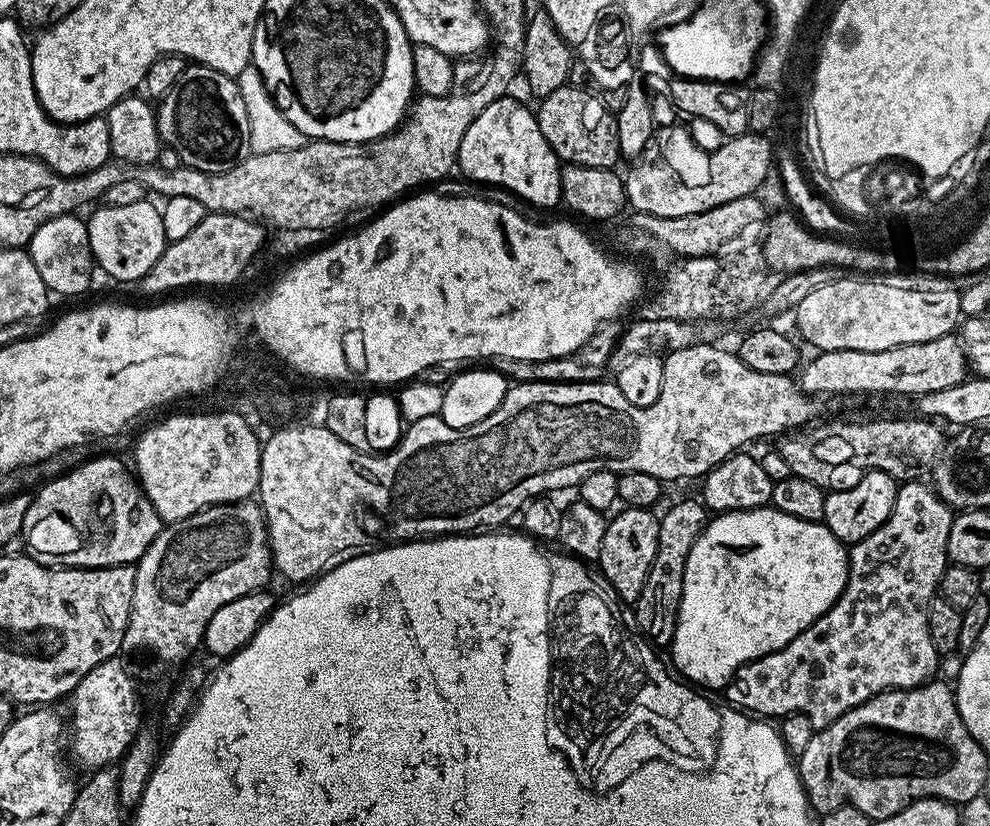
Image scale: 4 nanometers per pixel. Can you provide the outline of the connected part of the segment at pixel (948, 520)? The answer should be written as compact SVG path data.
M904 482L897 487L894 510L890 510L890 518L886 522L882 522L882 526L878 526L878 530L874 530L874 534L862 538L848 548L848 581L838 598L838 602L834 602L834 606L830 606L830 610L826 610L826 614L822 614L822 618L814 621L806 631L798 634L798 638L794 638L794 642L790 642L782 650L766 654L761 660L752 660L739 668L732 683L726 689L726 695L729 698L727 701L731 705L743 710L745 713L755 714L760 718L772 718L768 716L783 718L789 716L791 712L801 712L810 717L813 726L819 730L830 722L834 722L842 714L854 710L862 702L874 698L880 692L892 689L916 688L920 684L925 684L932 680L937 675L938 653L934 642L930 642L928 607L933 596L937 595L940 579L945 568L949 567L950 564L948 559L948 539L950 538L950 526L952 525L954 512L953 509L949 508L948 503L936 493L935 487L925 484L924 482Z

